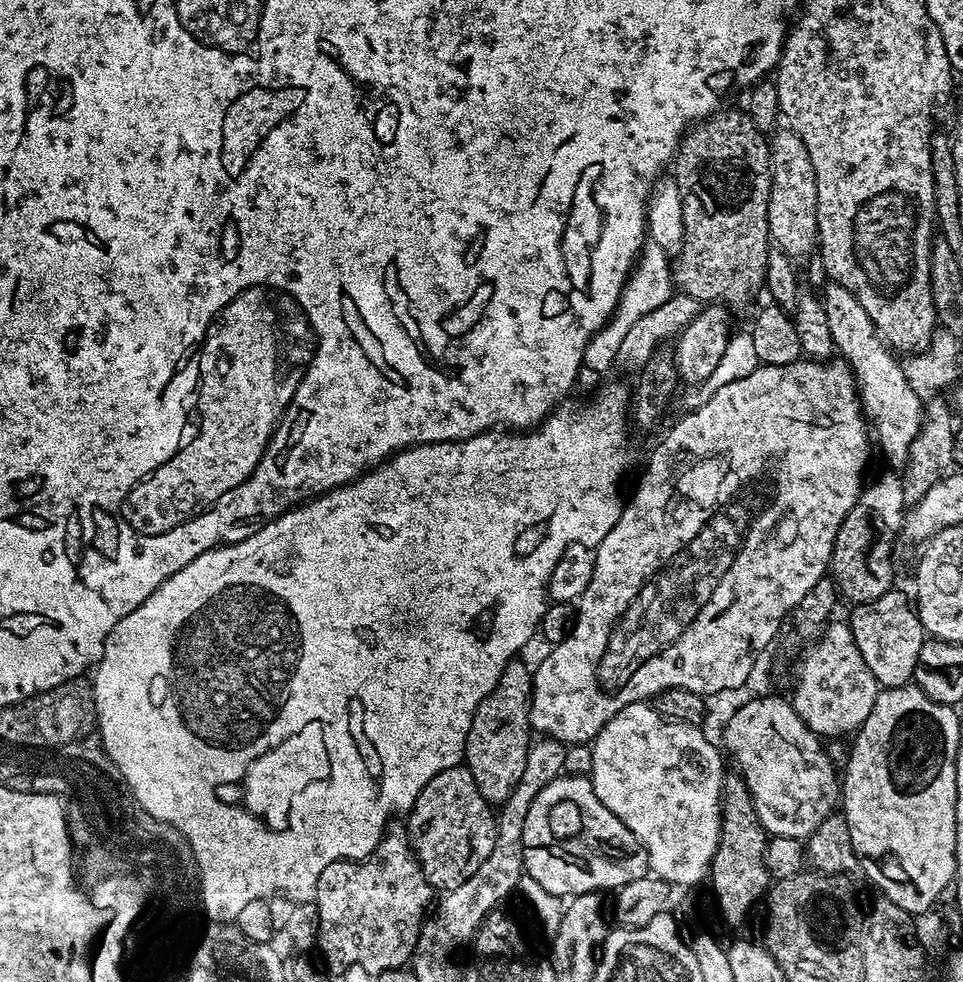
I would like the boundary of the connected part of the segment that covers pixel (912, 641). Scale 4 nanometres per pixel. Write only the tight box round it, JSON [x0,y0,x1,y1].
[850,590,926,688]

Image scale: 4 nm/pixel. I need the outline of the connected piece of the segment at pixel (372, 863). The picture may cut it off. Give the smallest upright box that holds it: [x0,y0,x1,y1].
[314,831,434,966]

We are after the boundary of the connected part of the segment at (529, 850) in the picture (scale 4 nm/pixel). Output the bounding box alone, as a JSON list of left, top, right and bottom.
[520,775,649,898]

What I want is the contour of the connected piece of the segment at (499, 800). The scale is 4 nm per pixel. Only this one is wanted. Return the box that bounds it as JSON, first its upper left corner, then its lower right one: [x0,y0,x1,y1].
[463,660,534,806]

